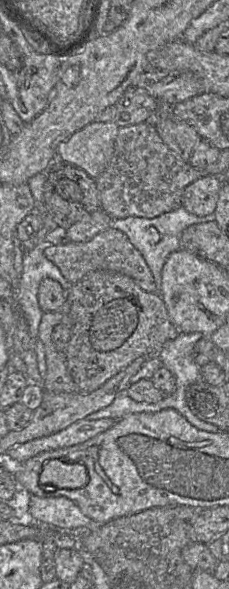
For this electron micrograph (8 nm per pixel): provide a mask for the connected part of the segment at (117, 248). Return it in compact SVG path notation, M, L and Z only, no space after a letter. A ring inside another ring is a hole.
M112 227L98 233L87 242L68 242L50 246L44 250L45 257L58 267L72 285L94 271L116 272L130 277L142 290L157 293L153 275L142 254L133 246L128 237Z

